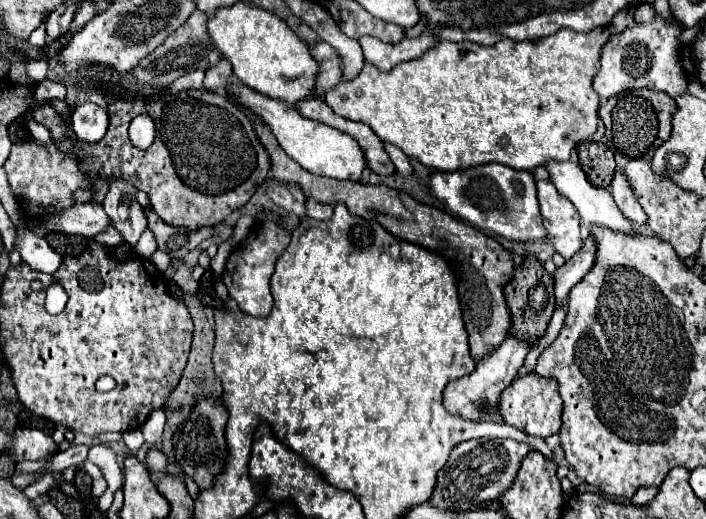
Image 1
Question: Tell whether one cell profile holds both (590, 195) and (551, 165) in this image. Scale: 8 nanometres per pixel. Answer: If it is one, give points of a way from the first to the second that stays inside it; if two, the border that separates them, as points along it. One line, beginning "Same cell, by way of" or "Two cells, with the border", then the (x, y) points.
Same cell, by way of (563, 180)

